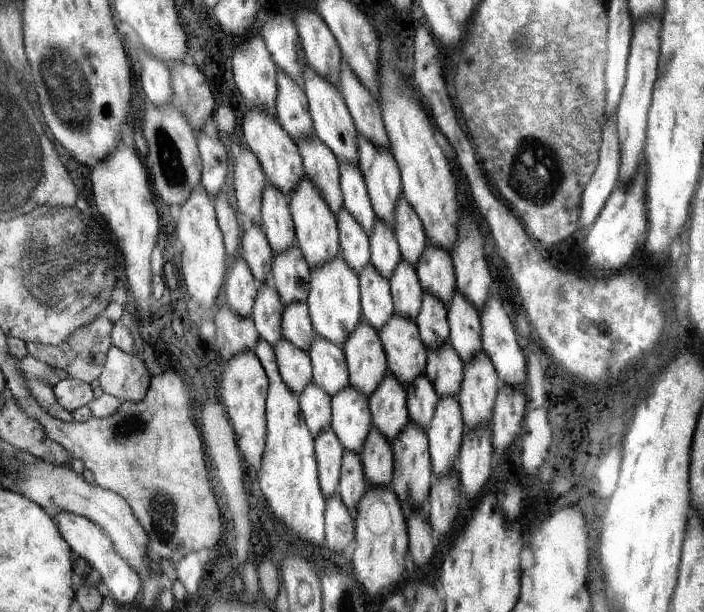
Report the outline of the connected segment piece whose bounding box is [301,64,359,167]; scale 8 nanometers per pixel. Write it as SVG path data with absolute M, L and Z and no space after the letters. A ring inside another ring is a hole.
M308 64L302 80L301 84L307 96L308 110L313 122L314 136L320 139L334 153L338 161L358 167L359 136L342 94L338 92L338 89L330 81L318 76Z

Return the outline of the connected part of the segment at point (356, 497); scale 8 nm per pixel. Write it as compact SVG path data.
M344 451L341 477L337 488L338 496L349 512L357 510L357 504L366 494L366 483L360 456L350 451Z

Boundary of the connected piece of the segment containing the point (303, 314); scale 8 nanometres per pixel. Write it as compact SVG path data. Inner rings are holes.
M306 301L290 303L283 308L281 329L284 339L288 339L304 352L309 352L310 345L316 338L316 332L311 323Z

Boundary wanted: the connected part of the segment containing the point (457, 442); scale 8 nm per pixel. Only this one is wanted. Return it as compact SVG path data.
M456 397L439 399L426 430L434 478L440 479L456 467L465 424Z

